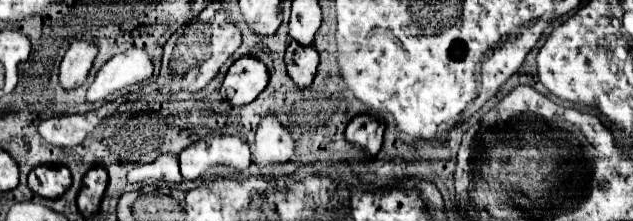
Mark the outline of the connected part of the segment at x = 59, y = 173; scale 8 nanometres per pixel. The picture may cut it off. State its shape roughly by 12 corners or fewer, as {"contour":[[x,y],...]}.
{"contour":[[64,165],[30,171],[28,187],[58,199],[72,183]]}

